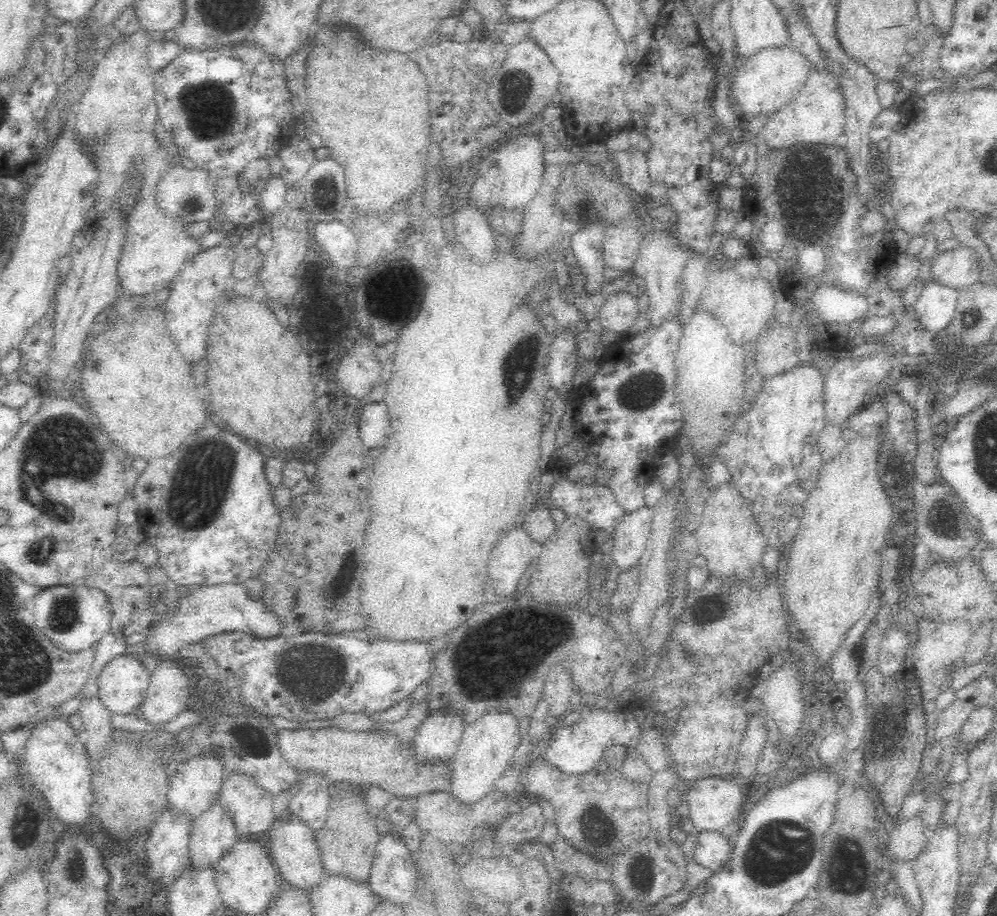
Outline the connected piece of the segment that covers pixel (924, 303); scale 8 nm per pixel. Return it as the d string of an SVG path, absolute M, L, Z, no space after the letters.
M929 280L914 304L916 316L926 329L941 331L951 324L960 290L961 288Z

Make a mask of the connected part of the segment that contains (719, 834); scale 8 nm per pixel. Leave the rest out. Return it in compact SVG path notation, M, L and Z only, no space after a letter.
M701 831L697 834L694 834L691 838L691 849L693 851L689 852L693 859L701 864L704 868L708 868L709 870L718 870L722 864L726 864L728 862L731 852L733 851L733 841L728 840L723 835L724 831Z

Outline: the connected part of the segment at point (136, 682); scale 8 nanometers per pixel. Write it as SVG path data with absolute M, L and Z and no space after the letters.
M132 650L121 656L112 658L99 675L98 686L101 701L113 714L137 713L138 707L128 708L128 711L119 711L114 708L116 694L142 694L147 692L151 673L146 670L141 656L132 654Z

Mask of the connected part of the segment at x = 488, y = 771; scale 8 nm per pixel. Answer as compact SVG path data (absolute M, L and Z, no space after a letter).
M488 710L472 724L466 726L462 742L458 745L454 758L454 778L452 778L452 792L458 794L464 802L474 802L486 794L486 790L494 787L494 782L504 772L513 760L521 742L521 718L506 710Z

